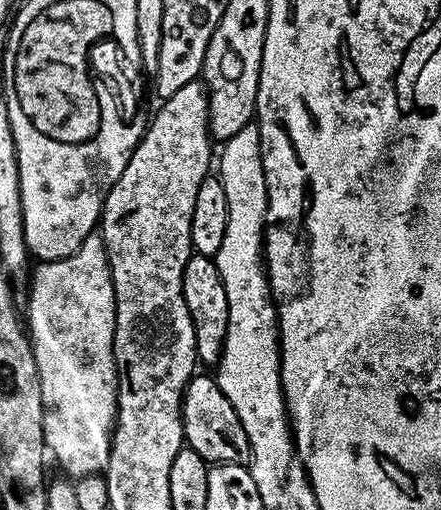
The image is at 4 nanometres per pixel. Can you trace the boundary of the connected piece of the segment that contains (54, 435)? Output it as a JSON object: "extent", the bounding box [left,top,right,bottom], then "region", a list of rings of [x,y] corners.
{"extent":[27,234,117,480],"region":[[[100,234],[87,236],[83,245],[62,259],[41,261],[32,268],[27,330],[39,373],[43,397],[43,433],[48,454],[57,458],[66,476],[74,480],[104,472],[113,448],[113,429],[117,421],[117,366],[113,356],[115,337],[115,289],[107,249]]]}

